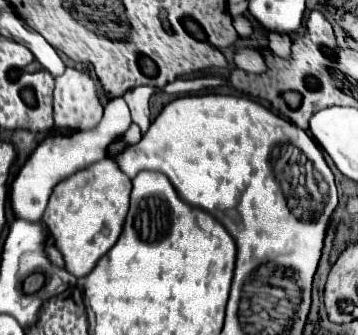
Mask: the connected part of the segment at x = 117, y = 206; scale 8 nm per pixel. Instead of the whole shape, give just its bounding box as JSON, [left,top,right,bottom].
[42,157,130,275]

